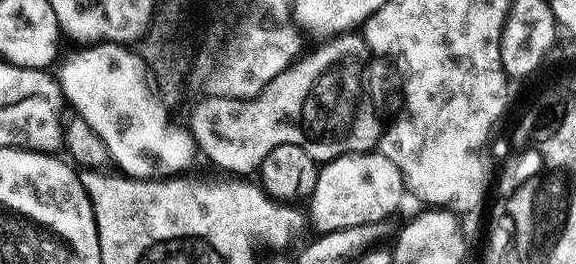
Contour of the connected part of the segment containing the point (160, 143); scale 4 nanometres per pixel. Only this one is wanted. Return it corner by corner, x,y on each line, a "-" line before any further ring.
90,43
87,49
78,49
66,62
57,66
56,80
61,96
70,100
73,112
82,117
100,135
106,148
107,158
115,161
117,168
128,177
161,179
171,176
175,171
186,171
196,156
196,144
189,128
173,125
170,122
171,110
161,105
152,78
145,63
133,48
113,43

